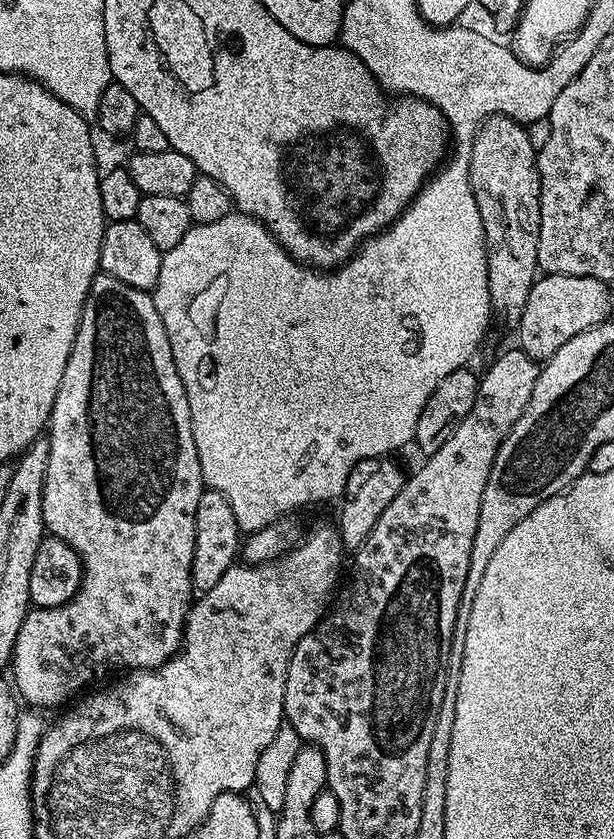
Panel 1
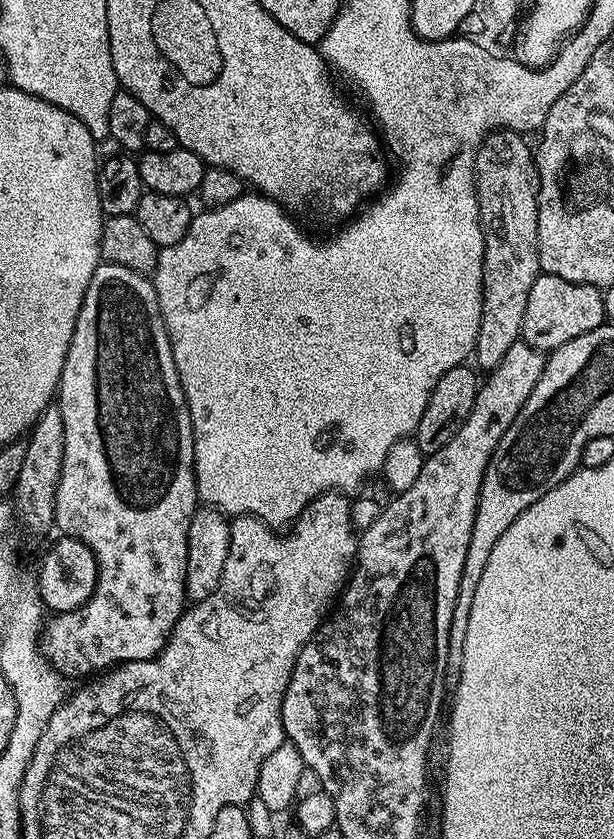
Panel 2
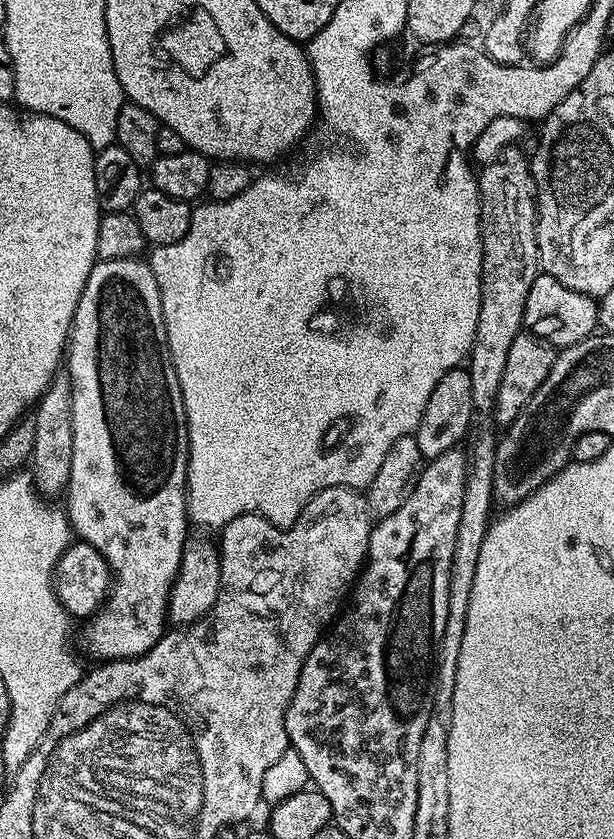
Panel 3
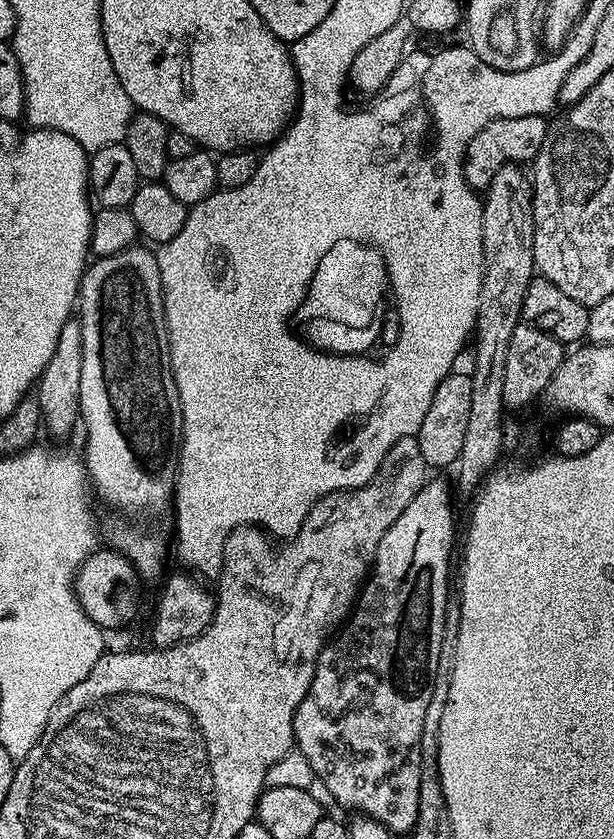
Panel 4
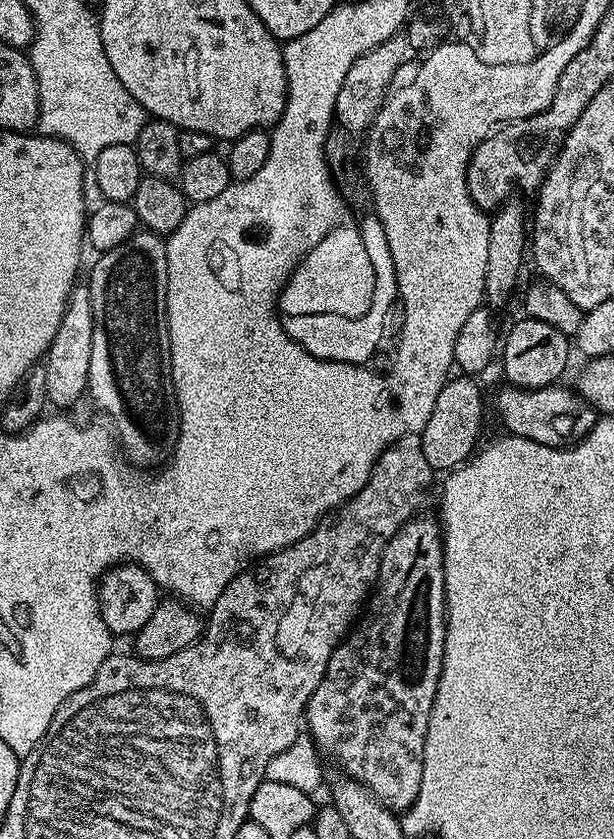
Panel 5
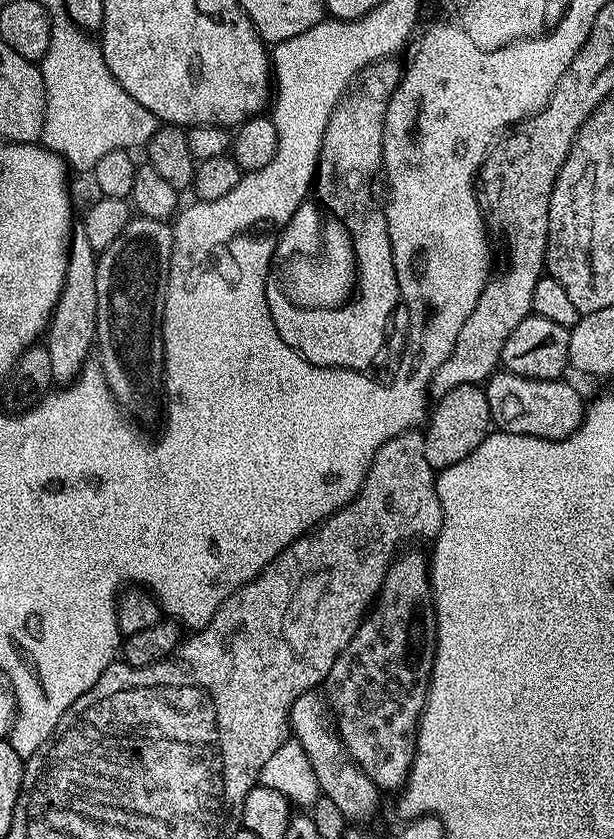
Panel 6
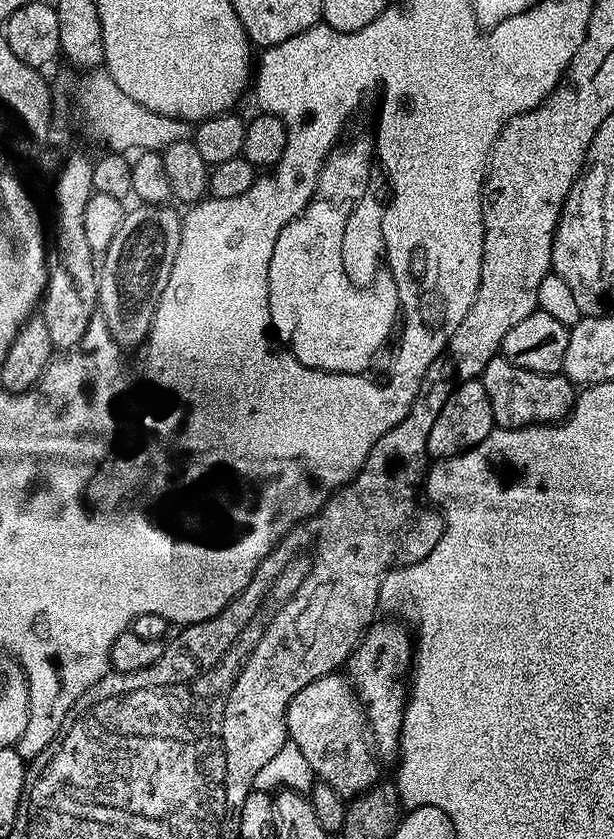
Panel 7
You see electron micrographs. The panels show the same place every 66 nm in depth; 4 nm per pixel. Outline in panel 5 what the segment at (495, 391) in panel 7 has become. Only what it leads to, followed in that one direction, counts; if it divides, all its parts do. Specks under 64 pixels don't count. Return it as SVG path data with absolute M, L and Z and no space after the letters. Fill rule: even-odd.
M504 386L496 396L496 412L507 431L514 436L530 438L551 448L571 448L579 440L585 440L595 426L598 413L587 404L580 393L571 387L517 388ZM504 388L504 389L503 389Z

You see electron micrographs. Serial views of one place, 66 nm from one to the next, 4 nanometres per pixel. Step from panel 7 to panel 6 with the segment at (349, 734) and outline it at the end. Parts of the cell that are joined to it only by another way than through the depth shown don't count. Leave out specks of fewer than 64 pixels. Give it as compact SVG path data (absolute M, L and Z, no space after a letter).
M313 690L302 694L294 702L288 715L291 735L306 750L306 758L310 758L310 767L318 778L321 793L338 810L342 810L345 821L364 822L367 816L372 816L380 808L381 789L362 769L356 765L346 746L340 741L340 733L336 730L329 705L319 691Z

